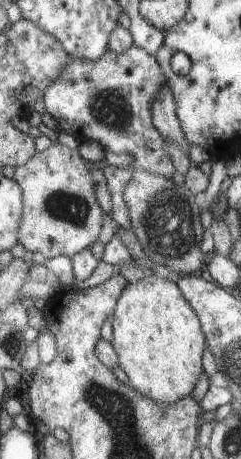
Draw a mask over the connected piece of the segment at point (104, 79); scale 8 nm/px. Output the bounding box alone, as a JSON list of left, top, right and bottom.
[43,43,177,231]

